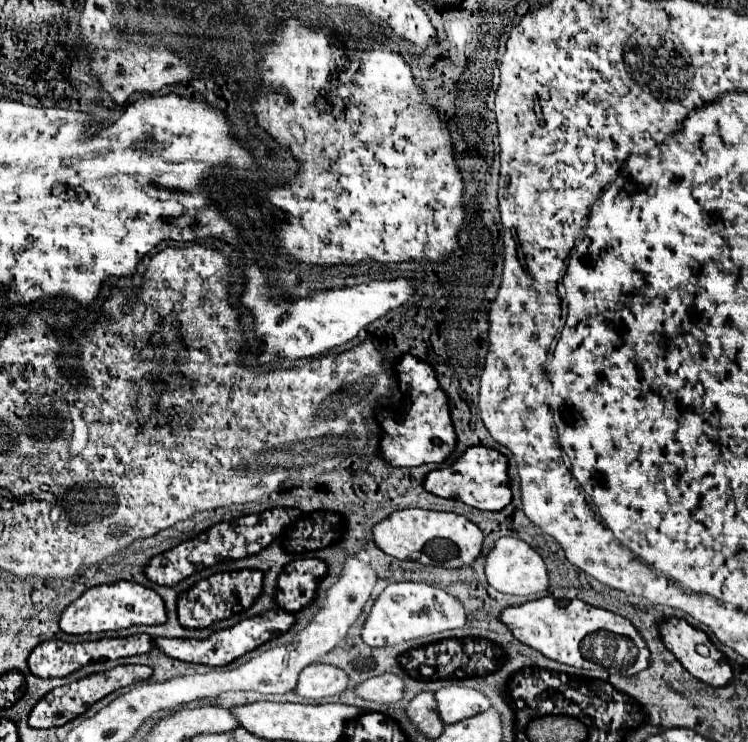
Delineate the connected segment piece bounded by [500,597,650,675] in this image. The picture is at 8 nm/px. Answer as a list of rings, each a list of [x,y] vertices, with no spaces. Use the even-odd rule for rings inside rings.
[[[542,597],[542,599],[536,599],[536,601],[528,601],[528,603],[522,603],[522,605],[514,605],[514,607],[506,607],[502,613],[500,613],[500,621],[510,629],[510,633],[524,645],[540,651],[542,655],[546,655],[548,659],[554,659],[558,663],[564,663],[564,665],[572,665],[572,667],[582,667],[582,669],[596,669],[600,665],[588,661],[582,657],[580,653],[580,641],[592,633],[592,631],[598,631],[598,629],[606,629],[606,631],[614,631],[614,633],[620,633],[628,639],[634,641],[634,645],[638,647],[638,659],[636,663],[628,669],[628,675],[632,673],[638,673],[642,669],[648,667],[648,659],[650,659],[650,651],[646,649],[644,645],[644,639],[638,635],[638,631],[634,629],[634,625],[620,617],[620,615],[614,615],[606,609],[600,609],[600,607],[592,607],[580,599],[572,599],[568,603],[560,603],[556,601],[554,597]]]

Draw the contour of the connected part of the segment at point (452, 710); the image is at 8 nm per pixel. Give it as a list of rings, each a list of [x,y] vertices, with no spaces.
[[[458,685],[444,687],[444,689],[436,691],[434,697],[438,703],[438,707],[436,707],[438,717],[442,719],[444,725],[458,723],[458,721],[472,717],[476,713],[482,713],[490,707],[490,701],[486,695],[482,695],[480,691],[468,689],[468,687],[458,687]]]

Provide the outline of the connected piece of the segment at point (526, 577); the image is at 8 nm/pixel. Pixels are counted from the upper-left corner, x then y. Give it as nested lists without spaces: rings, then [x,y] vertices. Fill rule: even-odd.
[[[500,537],[494,541],[490,553],[486,555],[484,573],[486,573],[488,583],[500,593],[534,595],[548,589],[548,571],[542,557],[528,543],[516,537]]]

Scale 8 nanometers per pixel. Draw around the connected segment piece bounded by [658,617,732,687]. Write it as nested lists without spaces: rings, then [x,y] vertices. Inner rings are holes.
[[[676,617],[658,623],[658,631],[660,631],[664,647],[674,653],[674,657],[682,663],[682,667],[690,675],[694,675],[696,679],[700,679],[700,681],[704,681],[706,685],[712,685],[712,687],[724,687],[726,683],[730,683],[732,669],[730,669],[728,661],[724,659],[724,655],[710,643],[706,633],[694,629],[684,619],[676,619]]]

